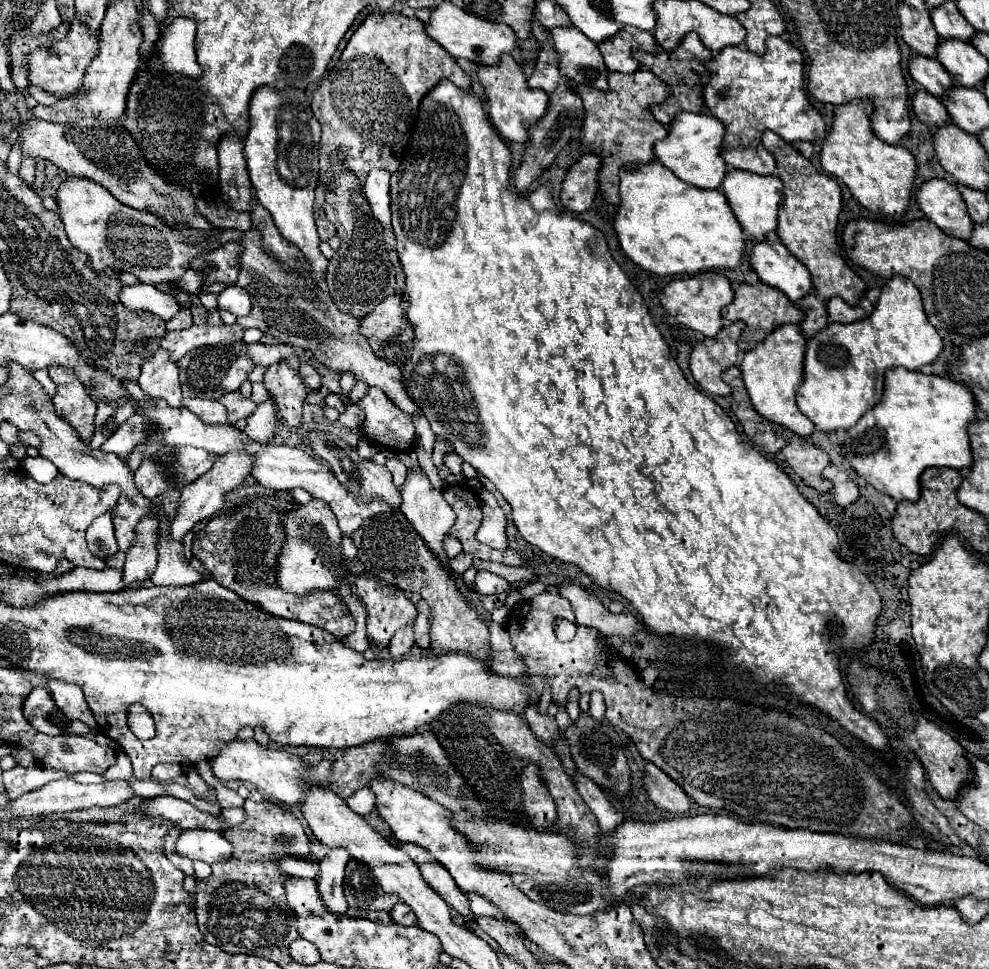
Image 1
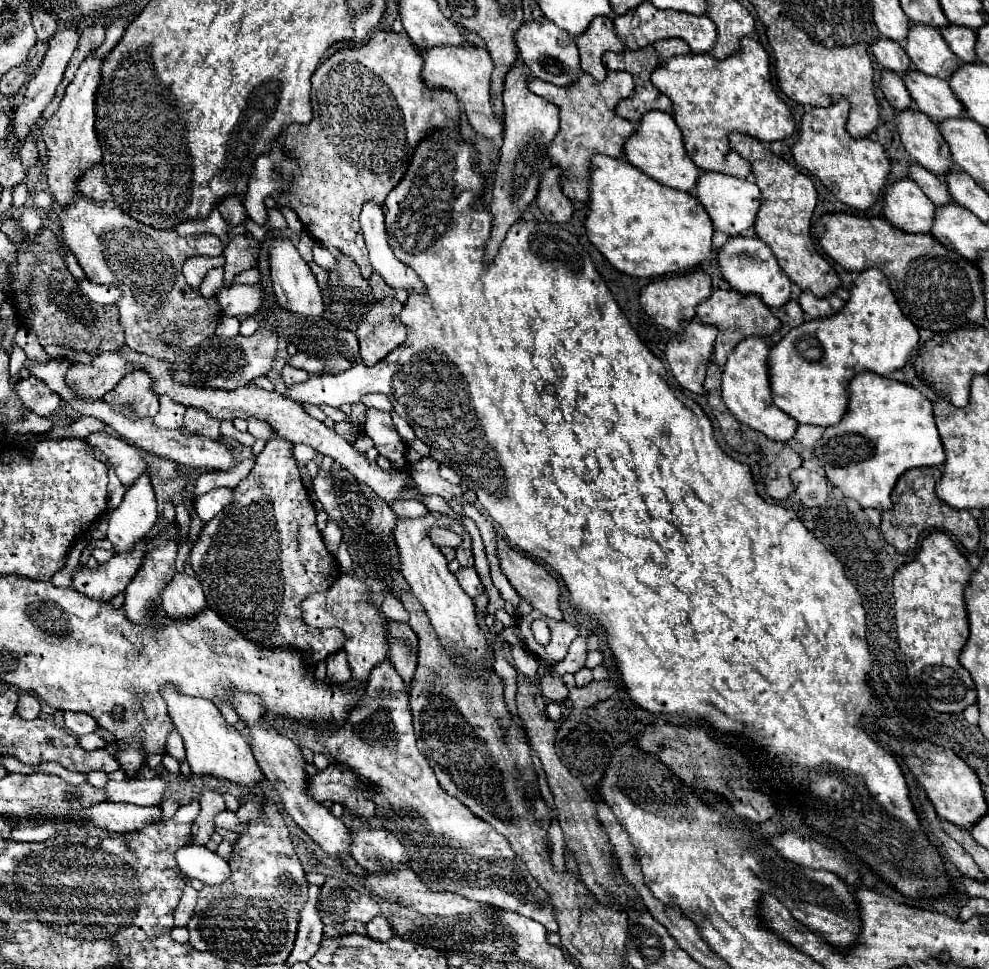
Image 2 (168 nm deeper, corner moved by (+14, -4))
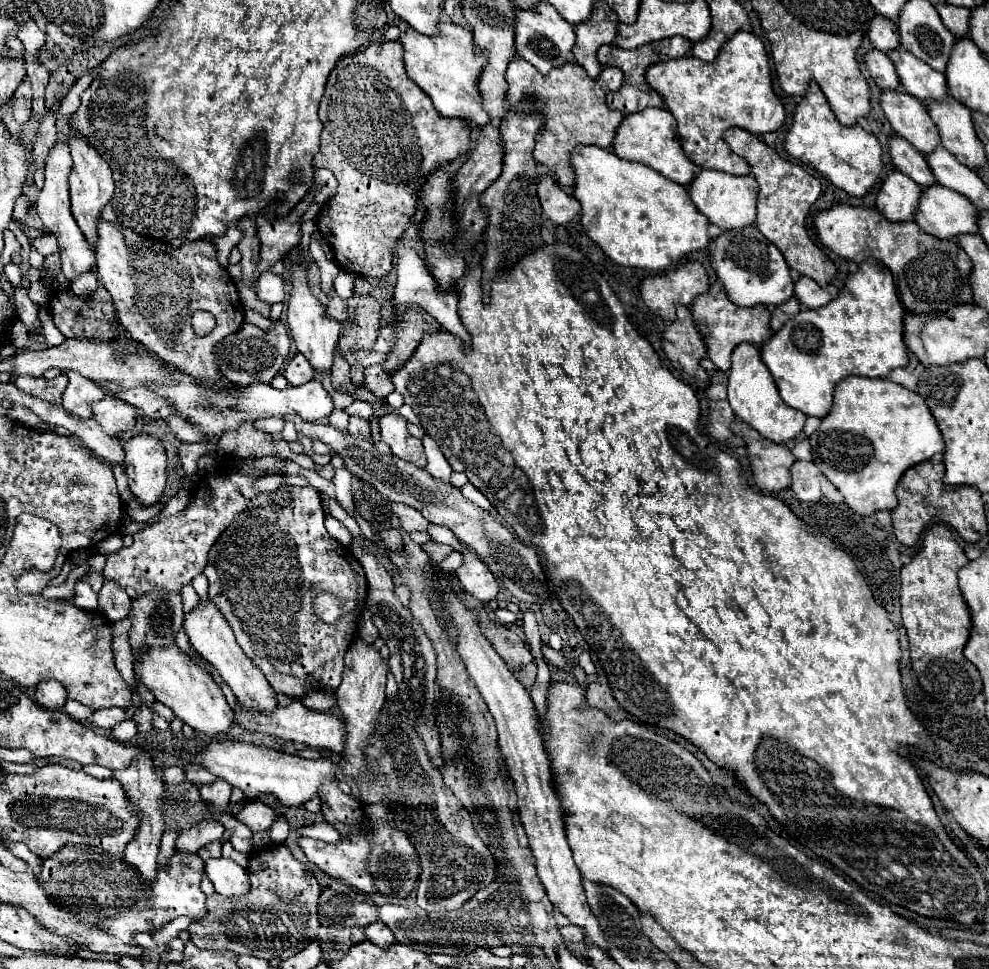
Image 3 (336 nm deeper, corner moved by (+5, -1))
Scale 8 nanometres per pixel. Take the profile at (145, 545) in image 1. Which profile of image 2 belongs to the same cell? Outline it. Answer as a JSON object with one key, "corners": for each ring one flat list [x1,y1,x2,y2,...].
{"corners":[[140,477,130,489,126,489,120,507,110,513,108,541,114,545,114,553,130,553,130,549,152,531,156,521,156,499,150,479]]}

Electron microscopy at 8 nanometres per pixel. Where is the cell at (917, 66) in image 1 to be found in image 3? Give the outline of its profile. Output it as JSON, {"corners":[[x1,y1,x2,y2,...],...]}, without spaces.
{"corners":[[875,16,875,18,869,22,867,34,869,34,871,44,873,44,877,50,881,50,881,52,889,52,889,50,899,48,899,34,897,34,895,22,891,22,889,18]]}

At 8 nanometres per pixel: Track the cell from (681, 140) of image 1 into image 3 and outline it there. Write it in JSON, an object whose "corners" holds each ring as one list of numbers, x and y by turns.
{"corners":[[645,108,643,112,627,114,615,132,613,154,617,154,623,160,651,166,653,170,661,172,663,176,681,186,687,186,697,172,697,166,685,156,681,142,675,134,675,118,665,108]]}

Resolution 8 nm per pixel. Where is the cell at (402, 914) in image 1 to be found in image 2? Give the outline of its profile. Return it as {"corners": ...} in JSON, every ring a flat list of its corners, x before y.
{"corners":[[384,915,374,917,374,921,368,921,366,923,366,931,368,931,370,937,374,937,378,941,388,941,388,939,394,937,394,929,392,929,390,921]]}

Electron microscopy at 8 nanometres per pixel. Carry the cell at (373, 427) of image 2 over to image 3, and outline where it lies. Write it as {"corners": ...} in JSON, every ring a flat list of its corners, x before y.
{"corners":[[385,414,379,422,381,426,381,440,385,444,389,444,393,456,407,460,415,466,425,468,427,466,427,458,423,452,423,444,419,438,413,438,407,428,405,428,407,420,403,416,397,414]]}

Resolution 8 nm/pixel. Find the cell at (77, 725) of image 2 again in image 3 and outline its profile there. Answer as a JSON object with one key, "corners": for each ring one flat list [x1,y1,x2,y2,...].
{"corners":[[101,708,93,714,91,726,95,726,95,728,113,728,123,720,125,720,125,710,123,708]]}

